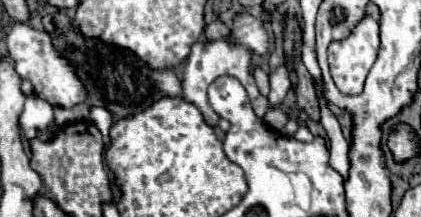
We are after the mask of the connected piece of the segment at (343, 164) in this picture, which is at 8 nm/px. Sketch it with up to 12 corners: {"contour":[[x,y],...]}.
{"contour":[[319,94],[321,124],[329,138],[331,168],[349,176],[349,144]]}

